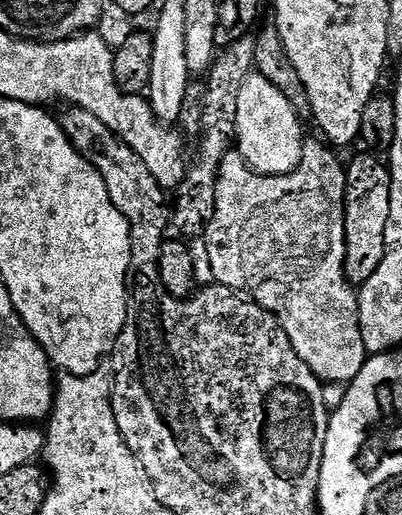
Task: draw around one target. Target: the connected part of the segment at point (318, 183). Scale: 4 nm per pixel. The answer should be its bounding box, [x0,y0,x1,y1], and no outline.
[203,141,370,384]

